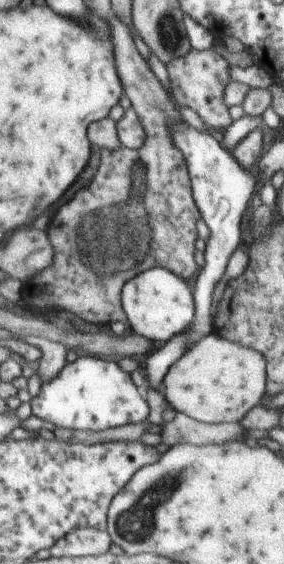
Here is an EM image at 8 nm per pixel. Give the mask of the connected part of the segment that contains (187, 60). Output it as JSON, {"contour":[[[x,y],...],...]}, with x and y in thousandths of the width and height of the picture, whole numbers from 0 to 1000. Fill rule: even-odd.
{"contour":[[[676,85],[588,113],[599,156],[620,181],[680,195],[729,225],[806,227],[824,213],[806,206],[806,188],[792,184],[792,160],[813,145],[806,110],[754,85],[711,90]]]}

